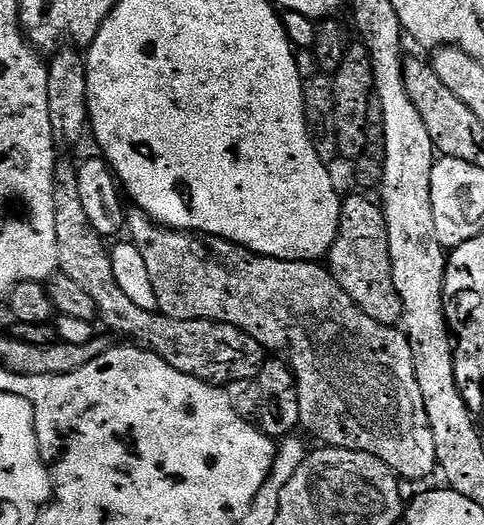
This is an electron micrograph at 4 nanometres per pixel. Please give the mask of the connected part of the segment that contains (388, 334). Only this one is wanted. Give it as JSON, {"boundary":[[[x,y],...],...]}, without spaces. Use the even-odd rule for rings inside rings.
{"boundary":[[[132,209],[126,215],[126,231],[130,236],[131,243],[136,246],[138,253],[150,272],[150,282],[154,285],[154,297],[158,297],[158,310],[166,317],[174,317],[182,321],[191,319],[209,319],[219,323],[229,323],[238,329],[242,329],[254,341],[258,341],[261,349],[277,356],[286,357],[286,362],[292,368],[292,376],[296,378],[296,400],[298,401],[298,413],[300,414],[300,427],[308,430],[316,439],[321,439],[321,444],[329,447],[341,447],[347,451],[361,451],[370,453],[370,457],[378,457],[391,471],[401,480],[428,479],[437,474],[436,450],[434,449],[434,433],[430,429],[430,421],[426,417],[426,405],[422,401],[422,389],[418,389],[418,377],[414,373],[414,357],[412,346],[408,343],[408,336],[403,330],[396,327],[387,327],[374,317],[366,317],[362,309],[350,298],[338,285],[338,281],[332,276],[327,266],[316,261],[302,259],[275,259],[269,255],[260,255],[249,247],[240,247],[228,239],[204,238],[191,231],[173,231],[171,227],[161,227],[159,223],[152,222],[146,212]]]}

